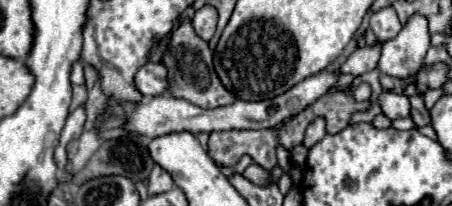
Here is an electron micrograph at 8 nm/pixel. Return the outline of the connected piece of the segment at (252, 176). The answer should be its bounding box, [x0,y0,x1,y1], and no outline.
[244,165,272,185]

